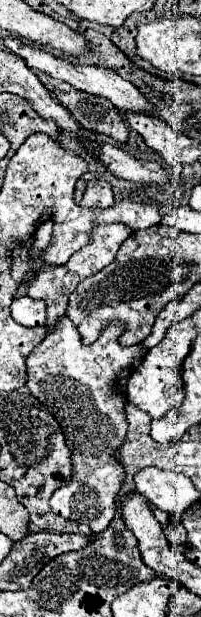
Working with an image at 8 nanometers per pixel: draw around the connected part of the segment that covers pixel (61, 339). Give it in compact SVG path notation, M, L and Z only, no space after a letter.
M63 316L55 330L27 356L27 388L55 416L71 450L73 476L51 496L51 508L63 518L87 524L95 534L109 526L117 510L115 496L121 488L121 464L113 460L113 452L125 438L125 388L133 360L139 356L139 346L123 348L119 344L121 334L123 326L113 322L97 342L85 346L77 328Z

